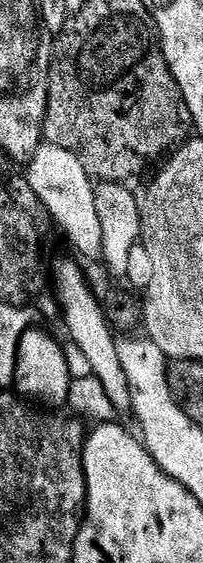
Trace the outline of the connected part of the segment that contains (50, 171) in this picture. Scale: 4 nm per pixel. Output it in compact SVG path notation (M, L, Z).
M45 143L33 156L33 160L28 162L27 169L31 191L35 191L35 195L43 203L52 224L56 228L58 225L65 232L74 251L85 257L100 258L103 251L103 223L99 223L99 210L95 208L95 182L83 163L79 163L79 159L71 151Z

